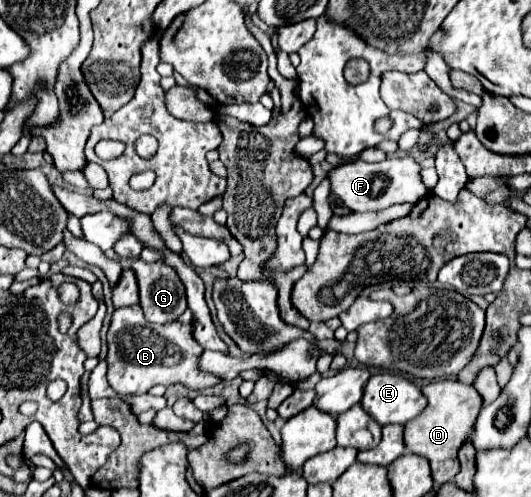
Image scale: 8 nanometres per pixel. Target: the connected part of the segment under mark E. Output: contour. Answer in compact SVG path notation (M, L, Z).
M384 371L369 378L361 400L367 414L381 426L407 424L427 406L421 388L398 372Z

